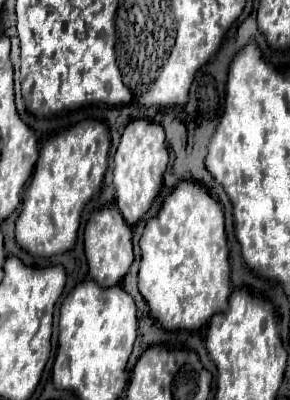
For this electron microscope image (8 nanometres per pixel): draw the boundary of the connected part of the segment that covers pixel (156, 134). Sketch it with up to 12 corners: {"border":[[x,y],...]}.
{"border":[[129,122],[115,152],[115,204],[129,226],[161,190],[163,128]]}

